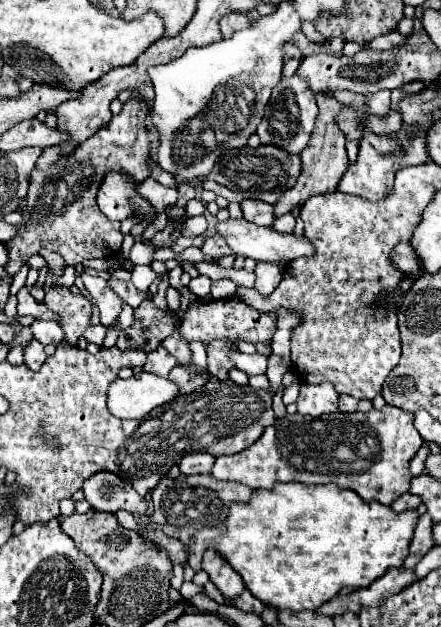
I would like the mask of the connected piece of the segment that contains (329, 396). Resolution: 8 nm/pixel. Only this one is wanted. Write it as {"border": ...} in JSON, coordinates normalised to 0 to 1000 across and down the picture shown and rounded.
{"border":[[[741,608],[723,614],[683,611],[678,636],[673,636],[673,659],[728,665],[728,662],[764,656],[764,646],[769,646],[769,627],[760,624],[751,611]]]}

